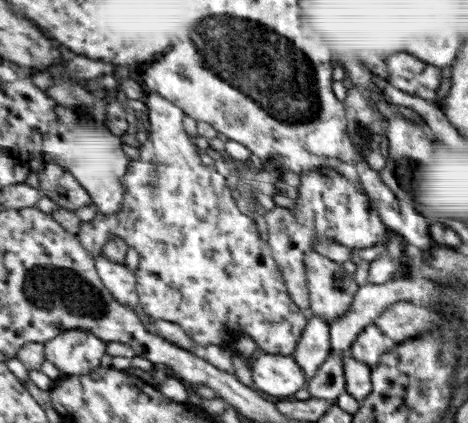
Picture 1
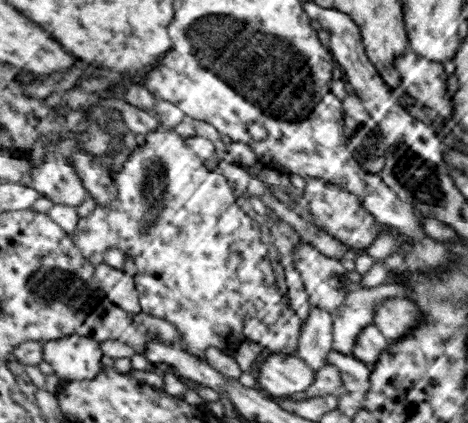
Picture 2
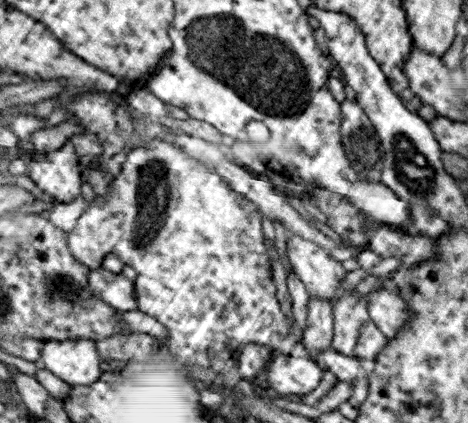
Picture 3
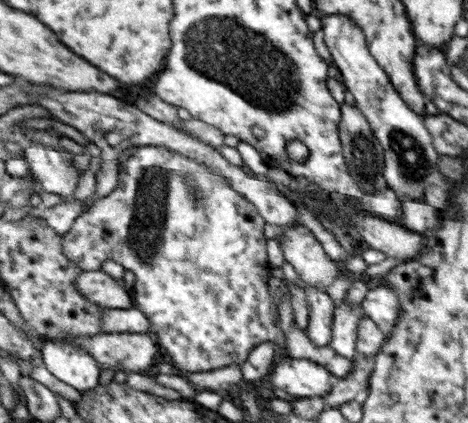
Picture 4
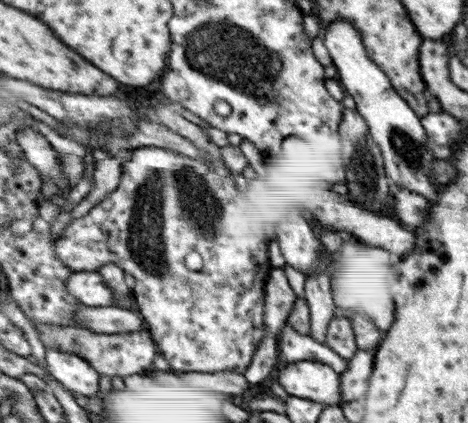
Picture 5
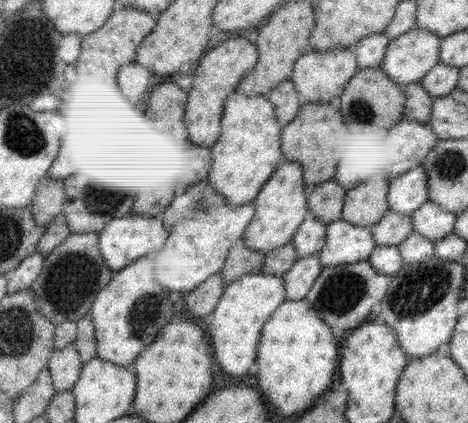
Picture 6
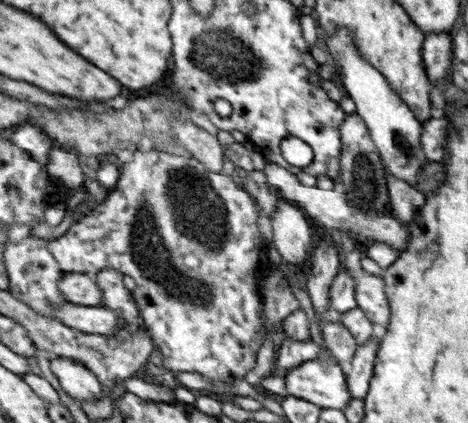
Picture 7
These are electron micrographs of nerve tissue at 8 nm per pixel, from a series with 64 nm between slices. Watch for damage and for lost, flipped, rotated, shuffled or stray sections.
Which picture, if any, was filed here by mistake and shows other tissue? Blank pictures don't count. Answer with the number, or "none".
6

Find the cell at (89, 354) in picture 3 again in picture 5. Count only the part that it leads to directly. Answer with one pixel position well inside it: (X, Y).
(72, 371)

